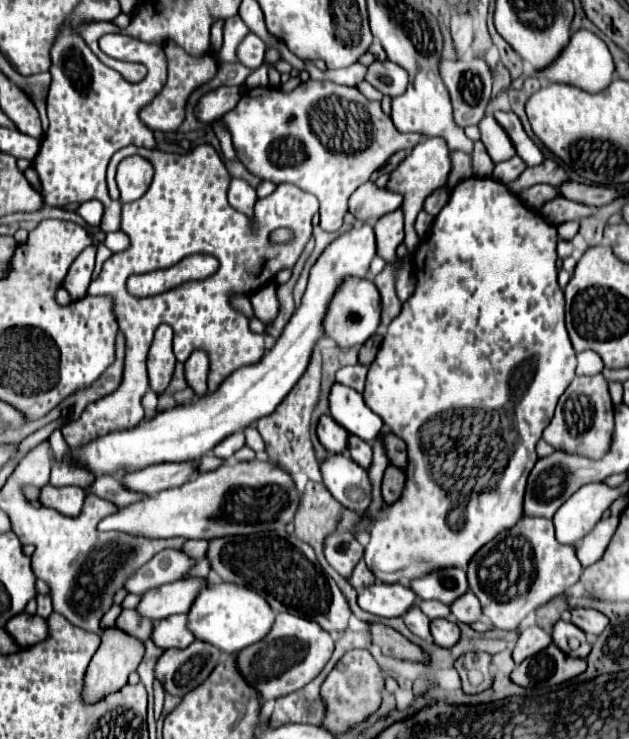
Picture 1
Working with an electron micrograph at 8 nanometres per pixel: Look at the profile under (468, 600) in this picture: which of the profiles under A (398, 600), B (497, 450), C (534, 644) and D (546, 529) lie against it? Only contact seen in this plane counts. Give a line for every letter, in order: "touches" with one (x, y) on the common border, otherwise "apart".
A: apart
B: apart
C: apart
D: touches (478, 600)

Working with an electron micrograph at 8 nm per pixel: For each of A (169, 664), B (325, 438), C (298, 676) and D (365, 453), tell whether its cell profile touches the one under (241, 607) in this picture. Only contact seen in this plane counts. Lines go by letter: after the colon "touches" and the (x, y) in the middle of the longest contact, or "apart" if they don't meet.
A: touches (210, 644)
B: apart
C: touches (258, 640)
D: apart

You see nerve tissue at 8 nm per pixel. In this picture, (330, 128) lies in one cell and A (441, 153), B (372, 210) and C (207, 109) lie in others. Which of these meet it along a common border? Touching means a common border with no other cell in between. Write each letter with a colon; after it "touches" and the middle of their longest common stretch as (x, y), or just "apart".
A: touches (416, 144)
B: touches (353, 192)
C: touches (234, 106)

